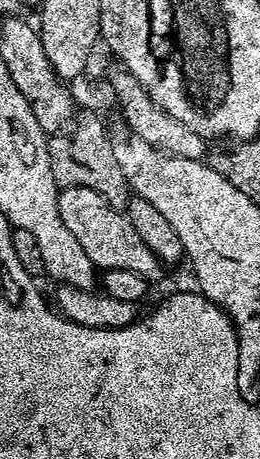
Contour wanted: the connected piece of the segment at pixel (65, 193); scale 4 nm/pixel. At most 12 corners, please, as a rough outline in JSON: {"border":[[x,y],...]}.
{"border":[[64,186],[61,220],[100,271],[154,280],[164,263],[126,213]]}

